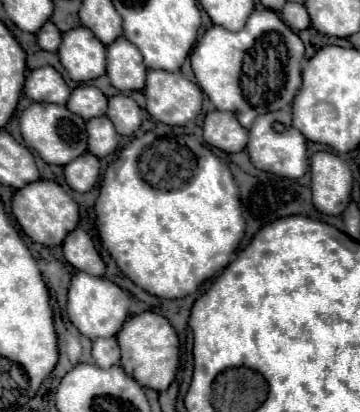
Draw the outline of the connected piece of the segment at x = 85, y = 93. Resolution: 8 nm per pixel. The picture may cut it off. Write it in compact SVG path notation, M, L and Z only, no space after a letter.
M80 85L72 91L70 101L66 103L66 107L72 109L72 113L76 113L76 115L80 115L88 121L92 117L102 117L106 113L108 99L98 87Z

